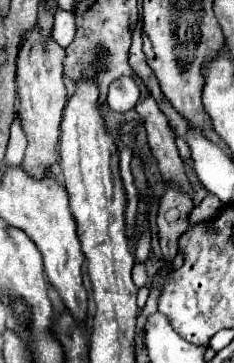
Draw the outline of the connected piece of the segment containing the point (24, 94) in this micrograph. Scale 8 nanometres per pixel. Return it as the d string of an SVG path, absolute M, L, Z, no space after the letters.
M32 29L22 41L20 55L16 61L18 65L16 85L18 85L18 97L20 97L18 119L28 139L28 149L22 161L22 169L28 171L34 179L46 177L50 173L50 167L56 163L62 109L68 101L66 87L62 81L62 59L64 59L64 49L54 39L48 39L48 43L42 43L38 29Z

